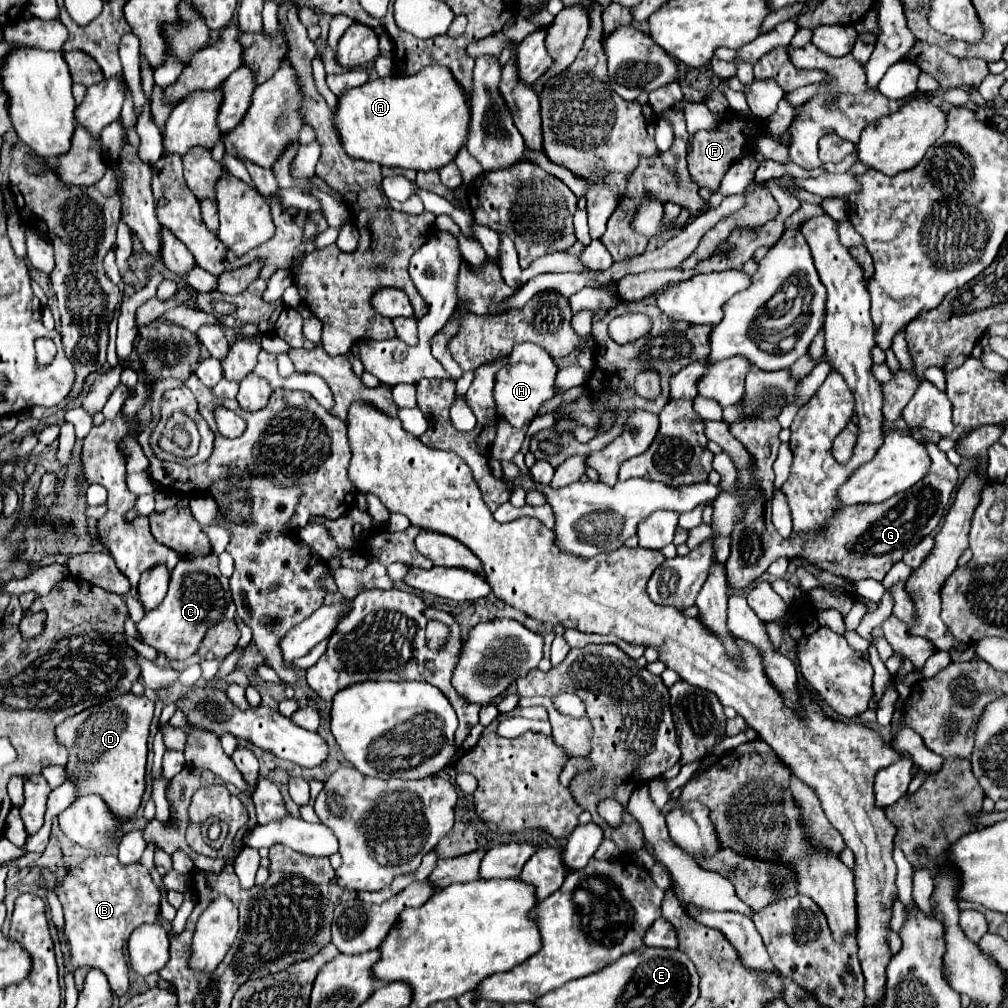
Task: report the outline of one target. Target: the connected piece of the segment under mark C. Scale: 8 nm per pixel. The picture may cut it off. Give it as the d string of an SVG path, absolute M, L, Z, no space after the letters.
M210 553L196 555L194 559L180 559L172 571L168 595L156 609L148 611L136 627L142 641L152 645L156 651L166 653L170 659L186 659L198 651L206 627L226 619L234 619L228 577L218 571L218 557Z

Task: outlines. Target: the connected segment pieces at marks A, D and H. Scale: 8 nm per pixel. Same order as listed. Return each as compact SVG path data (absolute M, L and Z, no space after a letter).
M428 65L416 75L378 77L338 99L334 125L350 157L414 171L440 169L466 145L470 103L448 67Z
M132 693L90 707L56 727L56 741L66 747L66 773L74 781L78 797L98 795L114 819L128 821L136 815L146 789L146 739L154 703Z
M520 343L518 347L514 347L510 363L496 373L494 401L498 415L506 419L514 429L522 429L524 425L528 425L536 417L540 407L556 395L556 373L558 365L546 351L542 351L540 345Z

